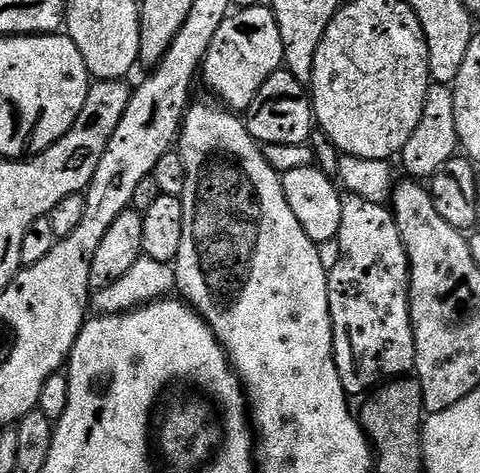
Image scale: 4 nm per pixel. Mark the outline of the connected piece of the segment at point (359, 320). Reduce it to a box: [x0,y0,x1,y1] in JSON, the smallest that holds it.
[328,192,416,396]

